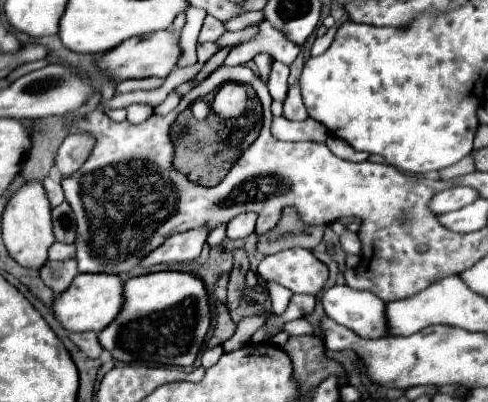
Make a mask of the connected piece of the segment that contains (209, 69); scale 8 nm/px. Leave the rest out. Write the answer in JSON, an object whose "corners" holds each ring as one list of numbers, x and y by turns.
{"corners":[[226,46,226,48,221,49,219,52,217,52,210,60,208,60,208,64,206,64,206,68,196,76,196,78,204,78,204,76,208,76,208,74,212,74,214,70,216,70,218,67,220,67,224,60,226,59,226,56,232,50,234,46]]}

